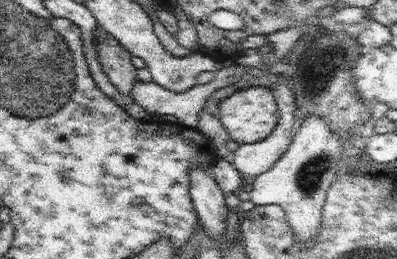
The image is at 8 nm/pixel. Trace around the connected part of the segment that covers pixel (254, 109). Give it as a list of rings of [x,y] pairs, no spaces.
[[[262,86],[237,90],[221,101],[219,120],[229,132],[230,139],[238,144],[252,144],[266,138],[277,125],[279,110],[275,99],[276,93]]]

